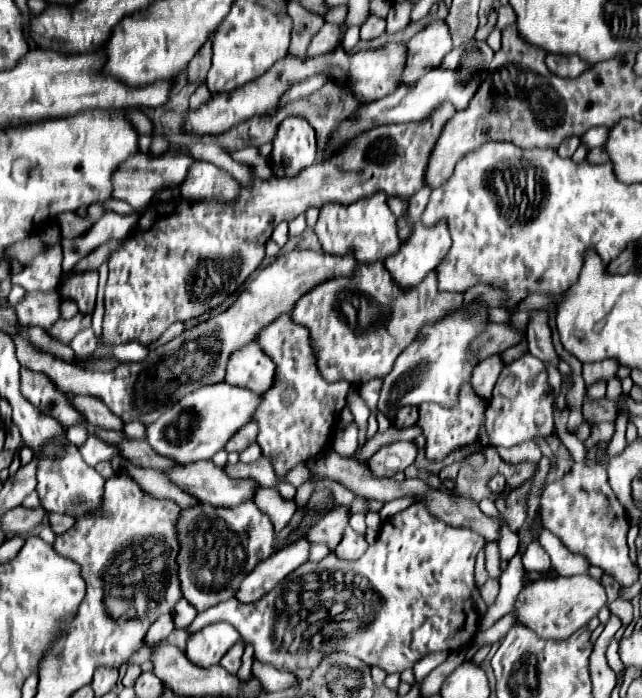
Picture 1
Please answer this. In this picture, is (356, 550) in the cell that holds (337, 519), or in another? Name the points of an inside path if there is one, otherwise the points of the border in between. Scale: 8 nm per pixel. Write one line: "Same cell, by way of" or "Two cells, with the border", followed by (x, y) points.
Two cells, with the border (333, 549), (335, 549), (335, 547), (341, 542), (344, 532), (346, 531), (346, 528), (349, 525)

